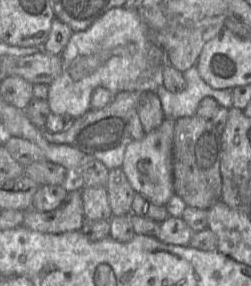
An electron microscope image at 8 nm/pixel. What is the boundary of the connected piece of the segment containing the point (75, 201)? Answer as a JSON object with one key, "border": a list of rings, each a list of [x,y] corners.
{"border":[[[71,189],[65,201],[53,211],[26,209],[22,226],[47,234],[81,230],[86,222],[81,194],[82,190]]]}

